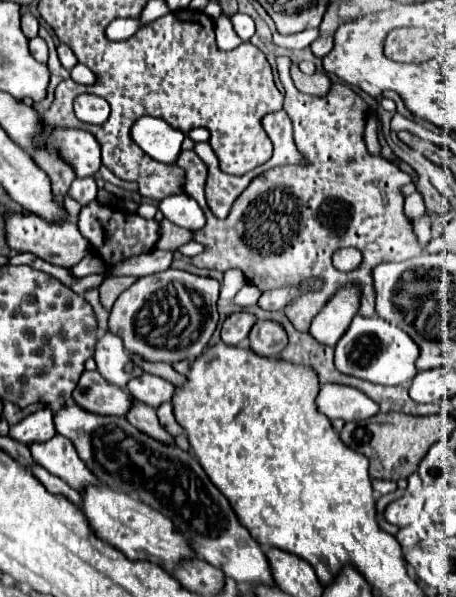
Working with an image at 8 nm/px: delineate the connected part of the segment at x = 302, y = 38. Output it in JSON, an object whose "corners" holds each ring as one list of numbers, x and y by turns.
{"corners":[[308,28,308,30,302,30,298,34,290,34,290,36,284,36,284,34,274,34,274,42,276,46,280,48,288,48,288,50,300,50,300,48,306,48,306,44,310,44,312,40,316,40,320,36,320,30,318,28]]}

